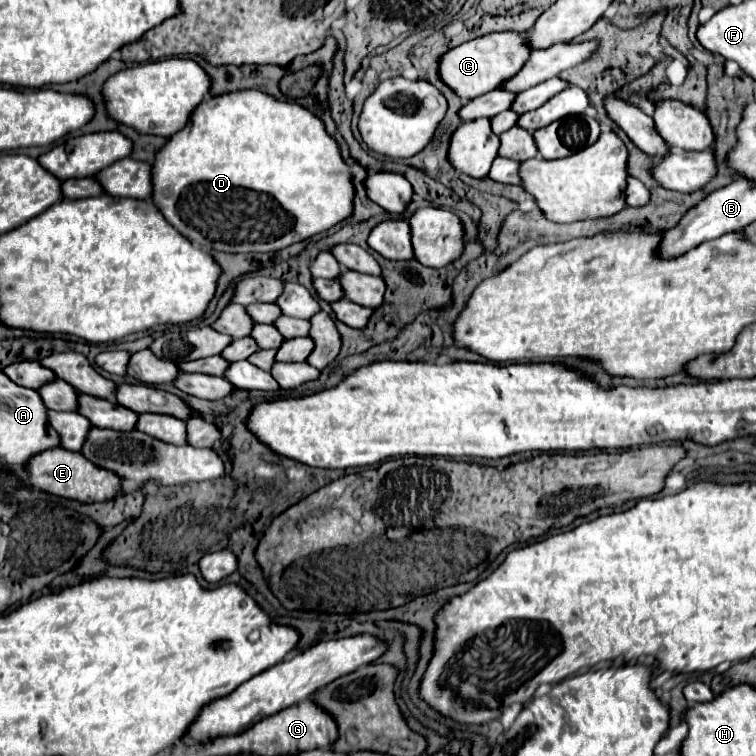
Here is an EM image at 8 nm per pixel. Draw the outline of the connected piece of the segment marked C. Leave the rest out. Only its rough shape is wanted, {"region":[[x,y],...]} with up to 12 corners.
{"region":[[486,34],[442,54],[440,80],[470,100],[526,64],[524,34]]}

